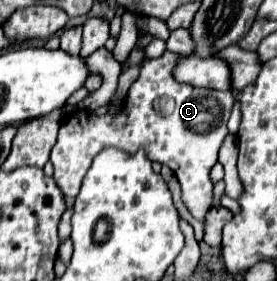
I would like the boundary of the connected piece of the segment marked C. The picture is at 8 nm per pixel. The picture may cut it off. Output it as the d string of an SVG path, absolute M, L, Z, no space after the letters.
M165 51L165 55L161 55L159 59L145 59L143 67L141 67L141 75L131 85L119 115L115 115L115 117L113 115L95 115L95 113L77 109L77 111L69 113L67 119L63 119L63 123L59 127L57 143L51 151L51 163L55 169L53 179L57 179L59 189L67 197L79 195L81 181L83 181L93 157L101 153L103 149L115 147L115 149L135 153L135 149L143 147L147 151L149 161L153 161L153 163L157 161L161 165L167 165L175 173L175 177L181 183L181 199L183 199L185 207L189 209L189 213L195 219L203 221L203 213L207 213L207 209L211 207L211 193L213 193L213 185L209 181L209 171L217 163L217 151L229 133L227 121L229 121L231 109L233 109L233 95L231 95L231 91L201 89L201 87L177 83L171 77L171 69L175 67L175 61L179 61L179 59L181 57L175 57L175 53L171 53L171 51Z

